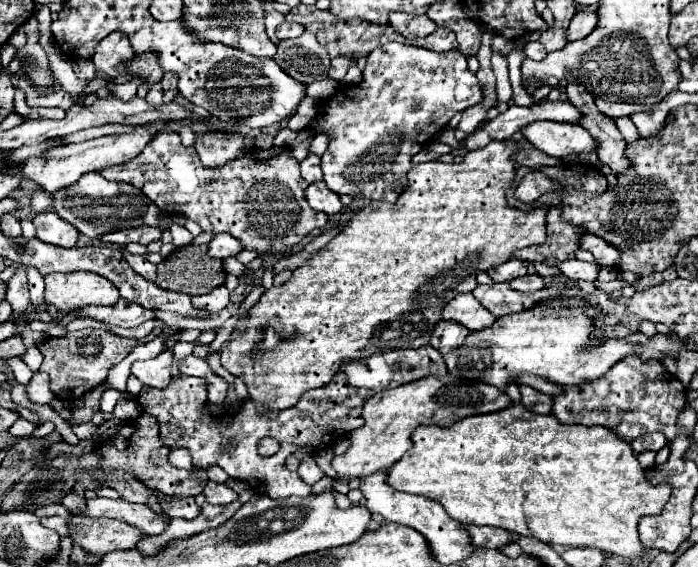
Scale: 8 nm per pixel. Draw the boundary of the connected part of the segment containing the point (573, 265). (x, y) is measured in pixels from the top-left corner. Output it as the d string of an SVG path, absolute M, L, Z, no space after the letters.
M565 260L559 262L557 268L561 270L563 276L571 278L571 280L587 280L593 282L599 274L599 264L589 264L589 262L581 262L581 260Z

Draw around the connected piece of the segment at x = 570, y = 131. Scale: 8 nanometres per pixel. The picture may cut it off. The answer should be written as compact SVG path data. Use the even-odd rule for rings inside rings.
M533 122L523 126L521 134L537 150L555 158L597 150L597 142L593 140L593 136L587 130L583 130L579 124Z

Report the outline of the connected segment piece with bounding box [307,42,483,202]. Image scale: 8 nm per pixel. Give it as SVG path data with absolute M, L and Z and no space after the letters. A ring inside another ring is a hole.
M389 42L375 48L367 56L363 80L357 86L341 86L337 88L335 94L321 100L317 104L315 120L311 120L307 126L313 134L329 136L327 152L321 156L323 180L327 188L339 196L349 194L355 198L363 196L369 200L395 202L407 186L407 172L411 170L411 158L417 152L421 152L421 148L427 142L433 142L457 112L463 112L479 104L481 98L483 92L477 82L477 76L469 72L467 58L463 54L457 54L457 50L437 54L419 46L397 42ZM371 168L389 168L389 170L385 174L379 174L377 170L371 172Z

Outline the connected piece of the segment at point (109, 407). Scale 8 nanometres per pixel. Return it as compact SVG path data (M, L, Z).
M113 389L104 391L101 397L101 406L104 407L104 412L112 413L117 401L120 399L121 393Z

